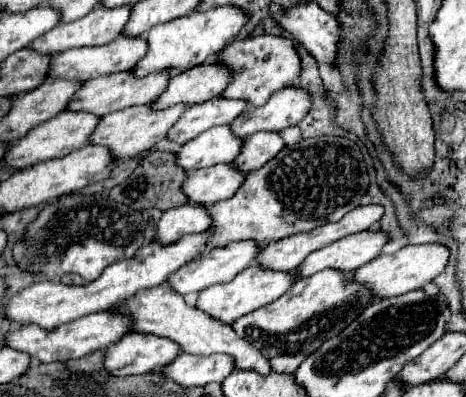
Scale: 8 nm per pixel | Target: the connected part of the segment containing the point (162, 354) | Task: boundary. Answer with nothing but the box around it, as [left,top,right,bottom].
[106,333,180,375]

